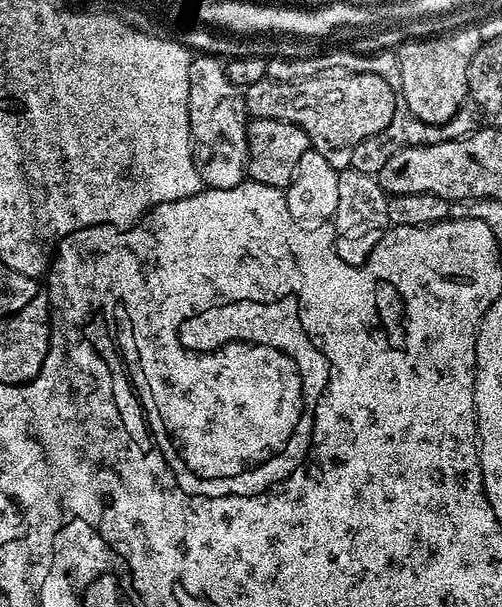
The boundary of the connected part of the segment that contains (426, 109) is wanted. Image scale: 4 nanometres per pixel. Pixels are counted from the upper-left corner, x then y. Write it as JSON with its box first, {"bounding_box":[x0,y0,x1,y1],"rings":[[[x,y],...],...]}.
{"bounding_box":[397,37,471,124],"rings":[[[417,37],[412,43],[398,48],[397,54],[399,62],[397,87],[401,92],[401,103],[407,106],[412,114],[425,123],[443,124],[464,110],[471,90],[471,69],[465,69],[465,65],[471,65],[468,59],[461,59],[463,55],[455,53],[433,53],[433,47],[427,45],[427,37]]]}

